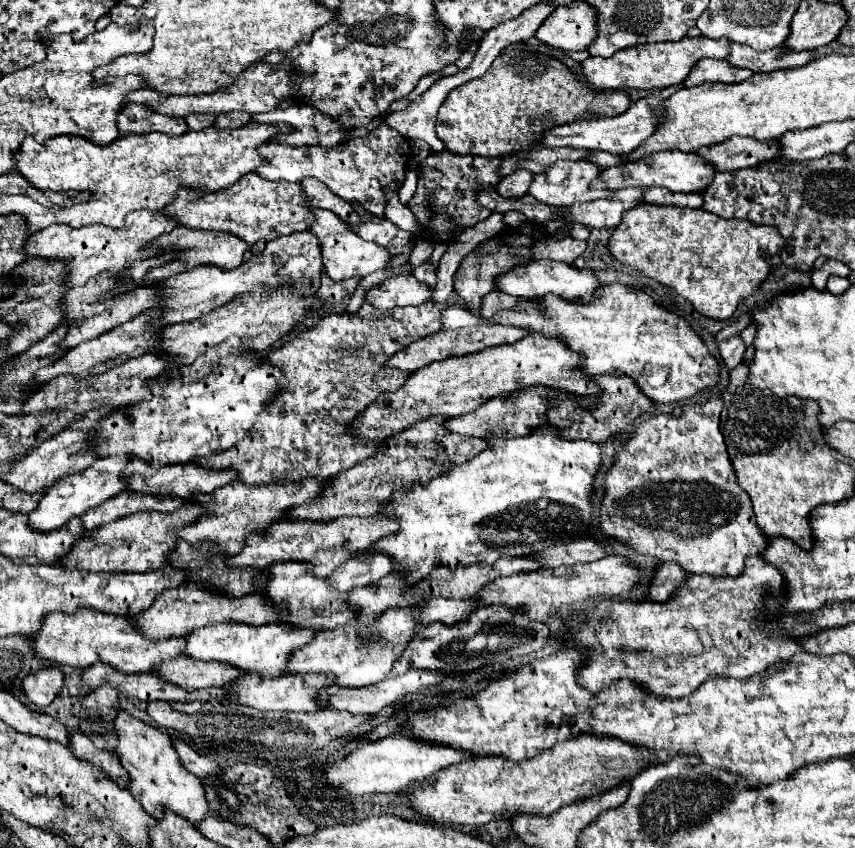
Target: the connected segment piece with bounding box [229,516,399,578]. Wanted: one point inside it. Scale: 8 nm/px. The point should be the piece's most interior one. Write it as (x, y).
(327, 545)

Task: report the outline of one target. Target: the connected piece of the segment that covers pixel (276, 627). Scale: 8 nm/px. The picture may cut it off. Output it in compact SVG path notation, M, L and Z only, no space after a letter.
M215 624L209 628L199 628L187 636L185 656L193 656L199 660L219 660L247 672L257 672L261 676L281 676L287 674L287 664L293 652L301 650L315 638L315 630L295 628L291 624Z

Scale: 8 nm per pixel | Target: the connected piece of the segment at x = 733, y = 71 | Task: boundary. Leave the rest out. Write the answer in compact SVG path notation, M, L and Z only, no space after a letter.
M705 58L693 66L693 70L689 72L689 78L685 78L685 86L693 88L693 86L699 86L705 82L733 84L733 82L743 82L751 76L753 76L753 72L749 72L747 68L737 68L737 66L729 64L729 60Z

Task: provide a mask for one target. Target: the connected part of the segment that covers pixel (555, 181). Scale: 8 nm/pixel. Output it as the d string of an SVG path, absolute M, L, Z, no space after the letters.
M557 160L547 172L535 174L529 194L551 206L571 206L575 202L613 196L613 190L591 188L599 174L601 168L589 160Z

